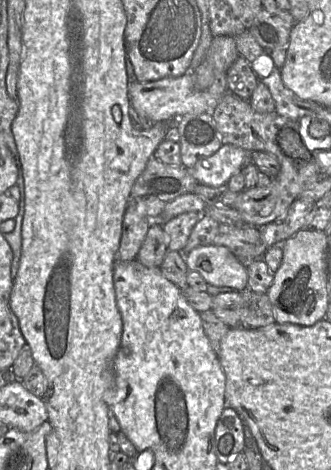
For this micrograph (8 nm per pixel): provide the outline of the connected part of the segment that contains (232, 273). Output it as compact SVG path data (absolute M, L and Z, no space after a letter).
M199 246L185 255L188 270L197 271L208 285L248 290L247 267L225 246Z

